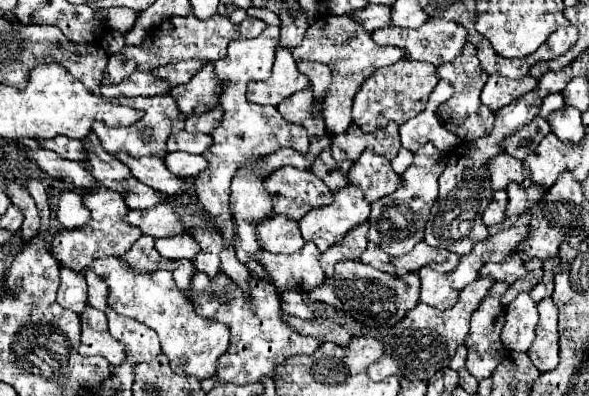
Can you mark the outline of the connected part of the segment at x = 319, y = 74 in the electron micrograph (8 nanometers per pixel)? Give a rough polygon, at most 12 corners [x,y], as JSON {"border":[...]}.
{"border":[[302,61],[298,69],[310,77],[314,99],[324,103],[332,73],[316,61]]}

